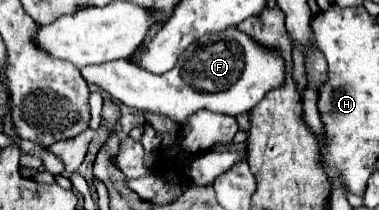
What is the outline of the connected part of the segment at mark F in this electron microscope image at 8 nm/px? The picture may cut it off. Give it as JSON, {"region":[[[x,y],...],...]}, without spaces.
{"region":[[[227,27],[221,33],[203,35],[193,45],[183,51],[175,69],[165,75],[153,77],[151,73],[143,73],[143,69],[135,69],[125,59],[89,65],[81,69],[81,77],[87,85],[95,85],[105,91],[113,101],[125,103],[127,107],[135,107],[139,111],[167,115],[181,125],[191,113],[199,109],[209,109],[223,115],[239,115],[251,111],[265,93],[281,87],[285,83],[285,59],[279,49],[265,47],[241,33],[237,27]]]}

